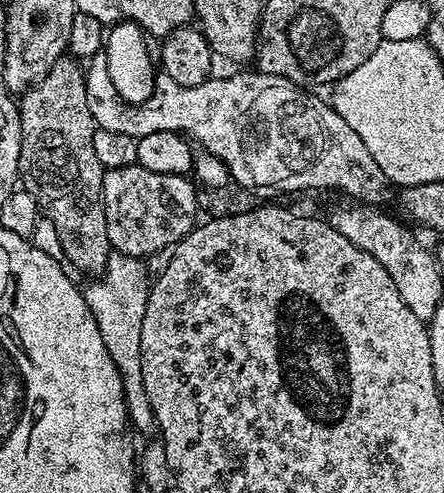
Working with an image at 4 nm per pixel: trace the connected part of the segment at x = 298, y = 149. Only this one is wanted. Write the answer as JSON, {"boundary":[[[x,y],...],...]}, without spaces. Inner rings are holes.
{"boundary":[[[99,52],[89,59],[88,65],[85,67],[84,73],[86,76],[86,103],[88,104],[88,112],[92,112],[92,120],[95,127],[108,132],[120,132],[123,136],[132,136],[139,139],[144,136],[149,136],[151,132],[176,132],[183,136],[189,136],[195,143],[199,142],[201,149],[208,154],[215,154],[224,165],[230,170],[230,176],[235,182],[239,182],[247,188],[259,188],[258,186],[271,186],[274,190],[340,190],[350,196],[359,196],[359,201],[368,204],[378,204],[383,196],[388,180],[384,176],[383,169],[380,168],[376,160],[372,157],[372,152],[364,145],[364,140],[360,139],[348,122],[344,120],[338,112],[334,110],[333,105],[322,98],[317,98],[317,93],[311,92],[309,89],[297,86],[292,80],[281,78],[275,74],[264,74],[257,69],[251,68],[247,74],[230,74],[227,78],[217,78],[211,76],[207,78],[204,84],[196,84],[195,86],[181,86],[176,84],[176,80],[172,80],[172,76],[156,73],[155,90],[152,92],[148,100],[143,103],[128,103],[121,98],[116,92],[115,85],[112,84],[111,77],[108,76],[108,62],[105,60],[104,53]]]}

